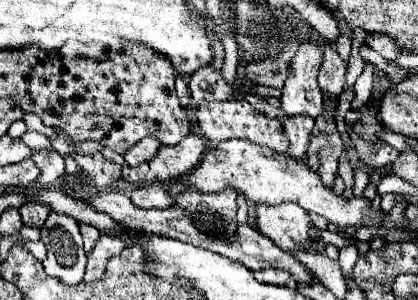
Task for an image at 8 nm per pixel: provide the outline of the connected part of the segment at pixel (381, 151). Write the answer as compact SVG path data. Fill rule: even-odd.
M348 127L348 135L350 135L352 143L356 145L362 163L366 163L366 165L372 167L372 169L380 169L380 167L384 167L384 165L388 165L388 163L394 163L394 161L398 159L398 155L400 155L400 153L398 153L394 147L390 147L390 145L370 145L370 143L362 141L362 139L352 131L352 127Z

